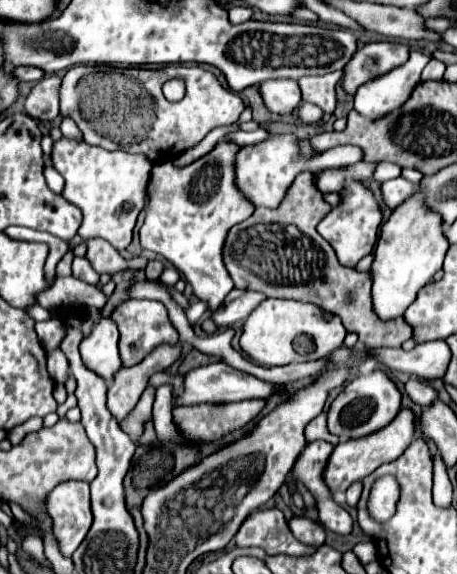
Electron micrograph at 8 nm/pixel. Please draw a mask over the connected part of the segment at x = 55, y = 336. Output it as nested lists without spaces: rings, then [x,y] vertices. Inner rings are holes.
[[[46,321],[36,323],[36,333],[38,333],[38,339],[46,351],[58,349],[62,335],[66,335],[66,333],[60,333],[60,323],[46,323]]]

